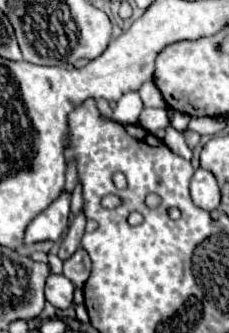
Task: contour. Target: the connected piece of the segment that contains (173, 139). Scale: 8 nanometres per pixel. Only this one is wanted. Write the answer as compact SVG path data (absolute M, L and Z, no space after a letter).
M170 126L166 128L166 138L164 138L164 142L166 142L166 146L168 146L174 154L178 154L178 156L182 156L182 158L186 158L186 160L192 158L192 150L186 146L182 134L176 132L176 130L172 130Z

